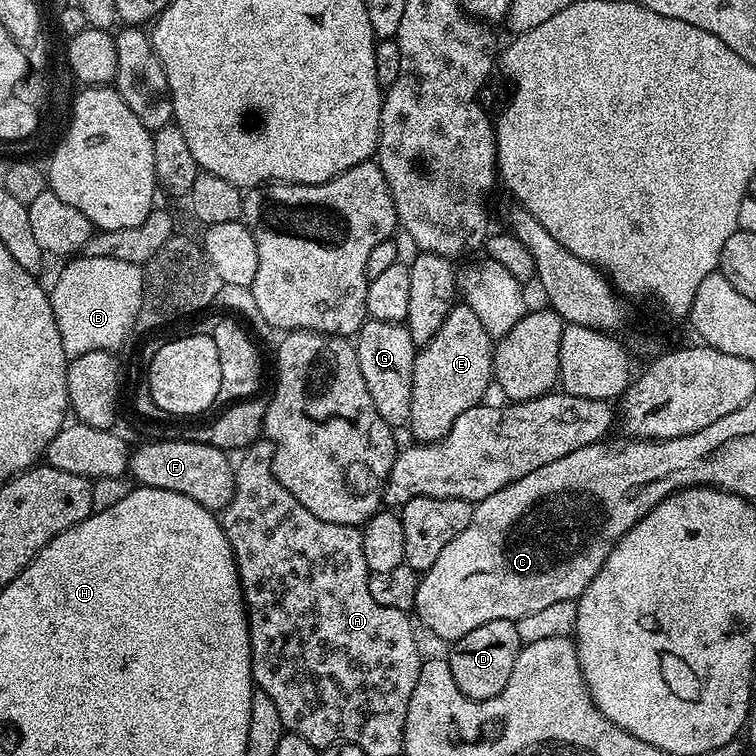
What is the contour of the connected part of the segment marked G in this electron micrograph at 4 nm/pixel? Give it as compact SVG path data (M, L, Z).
M371 318L365 319L354 337L354 343L358 354L358 367L362 370L362 378L366 380L366 390L370 390L370 398L374 398L378 414L382 414L384 421L391 424L393 429L403 429L410 418L410 390L417 344L410 338L404 324Z

